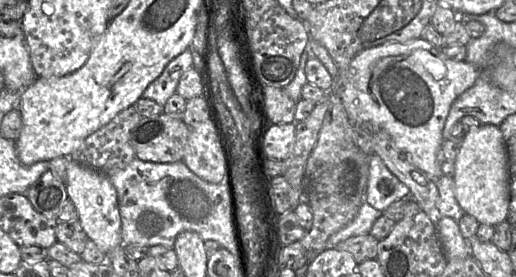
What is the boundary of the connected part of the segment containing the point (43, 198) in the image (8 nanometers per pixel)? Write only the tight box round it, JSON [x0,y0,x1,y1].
[25,170,69,219]

